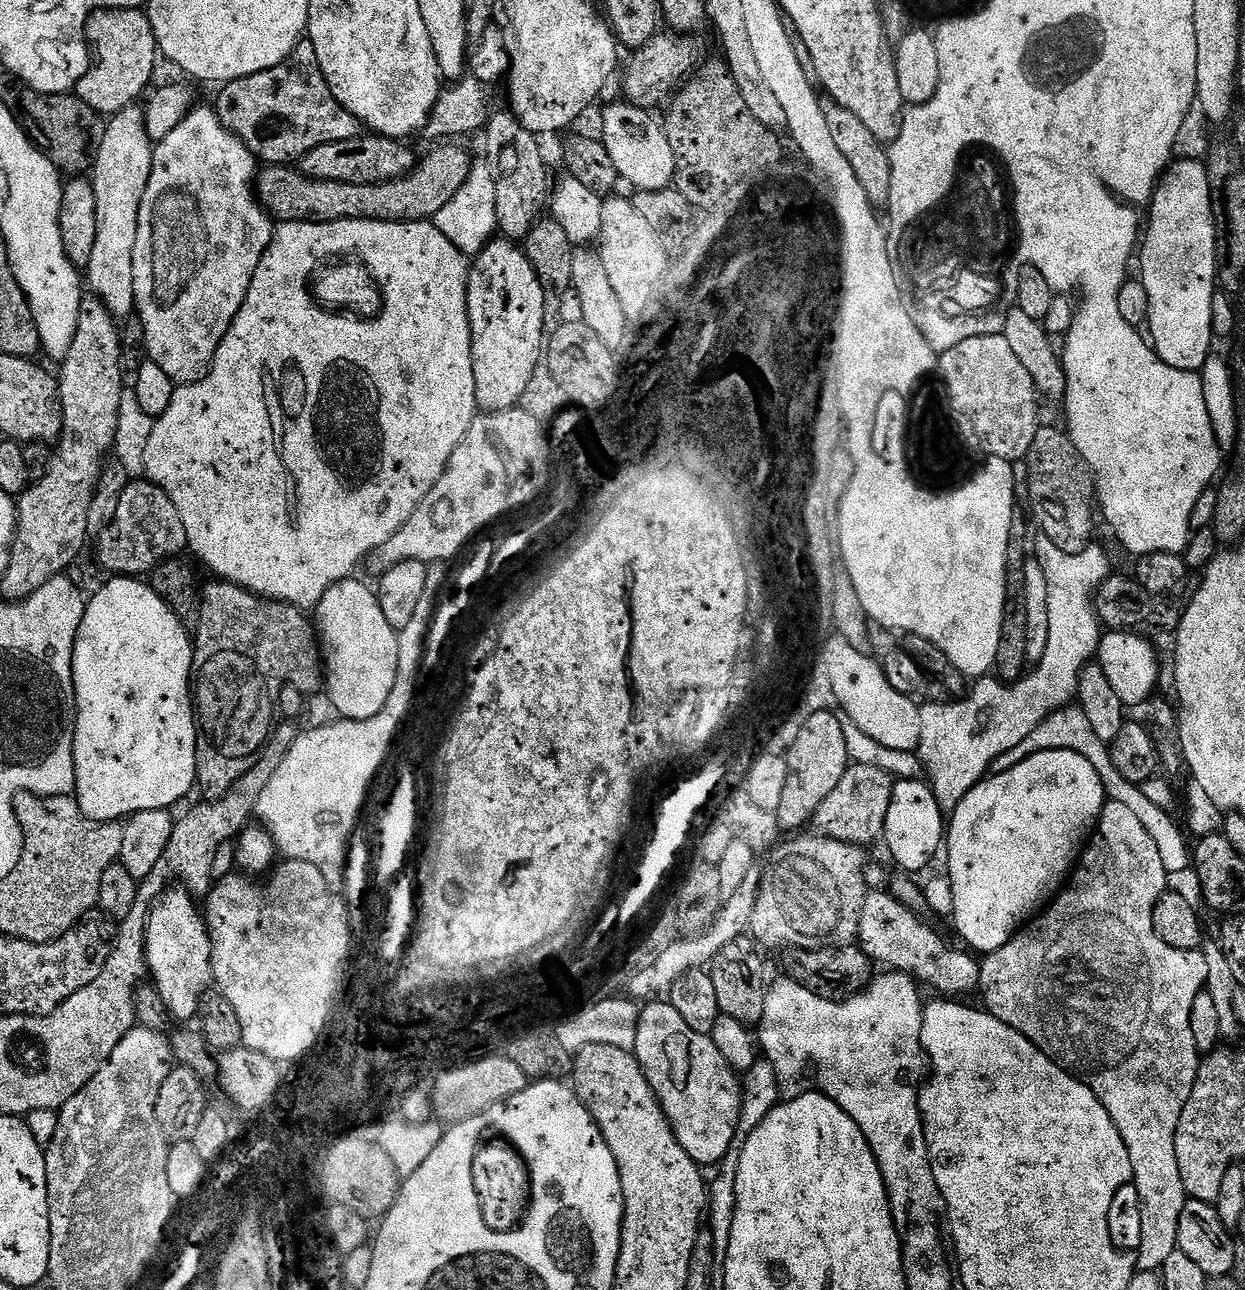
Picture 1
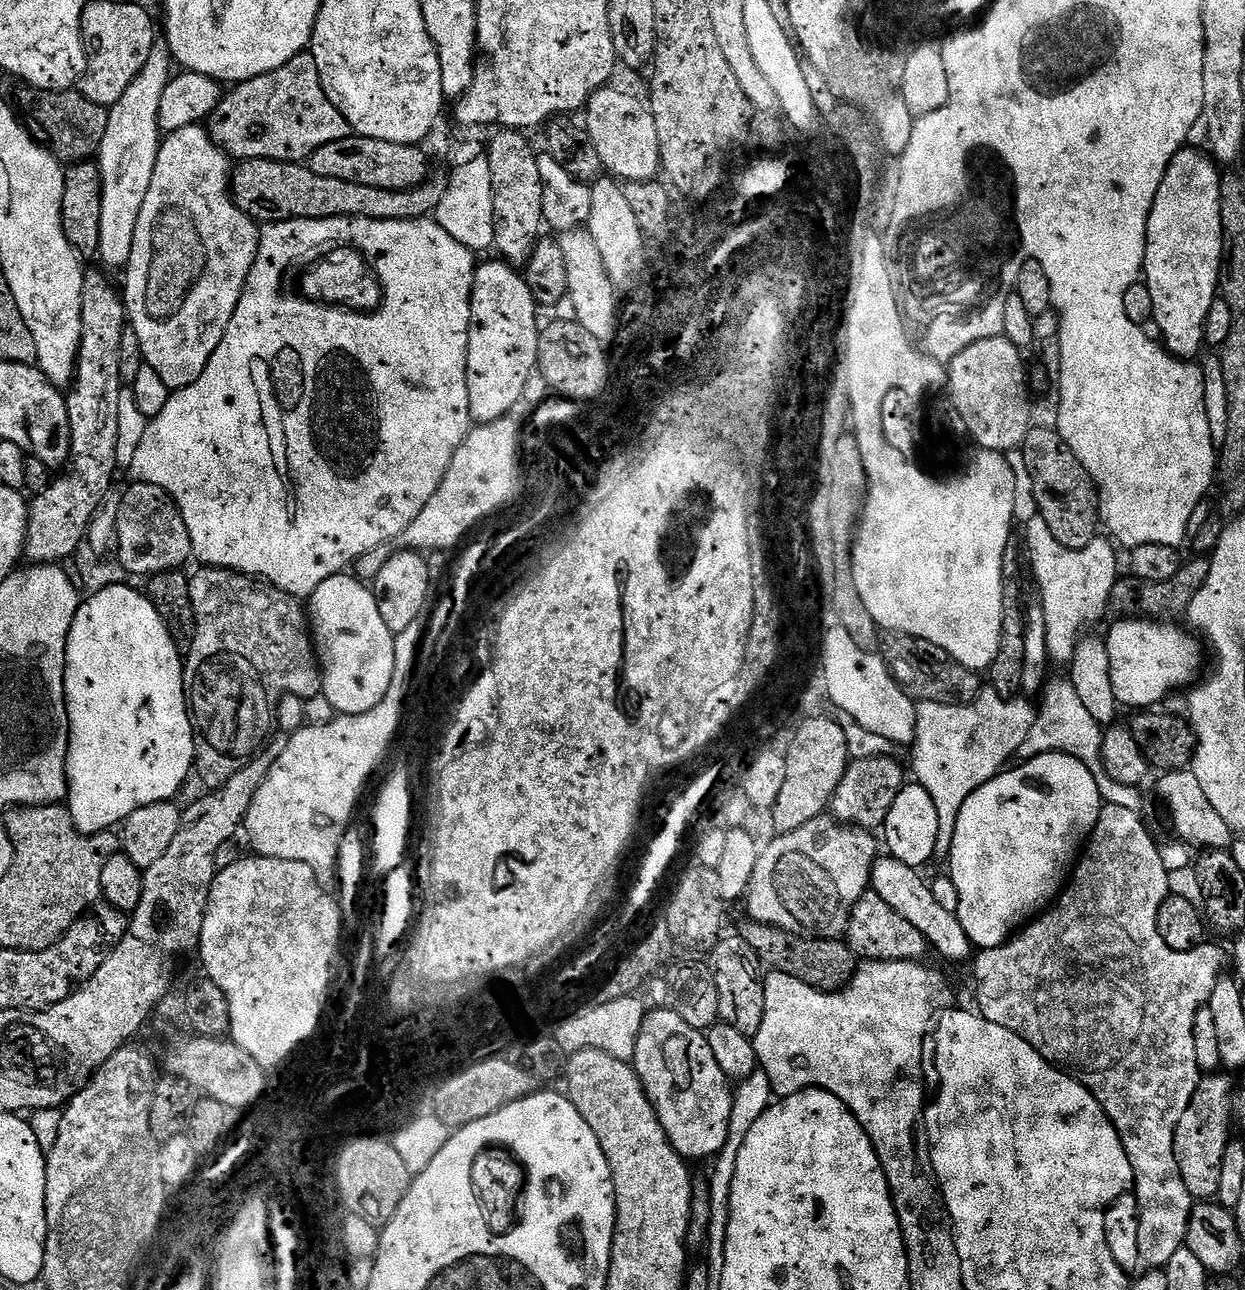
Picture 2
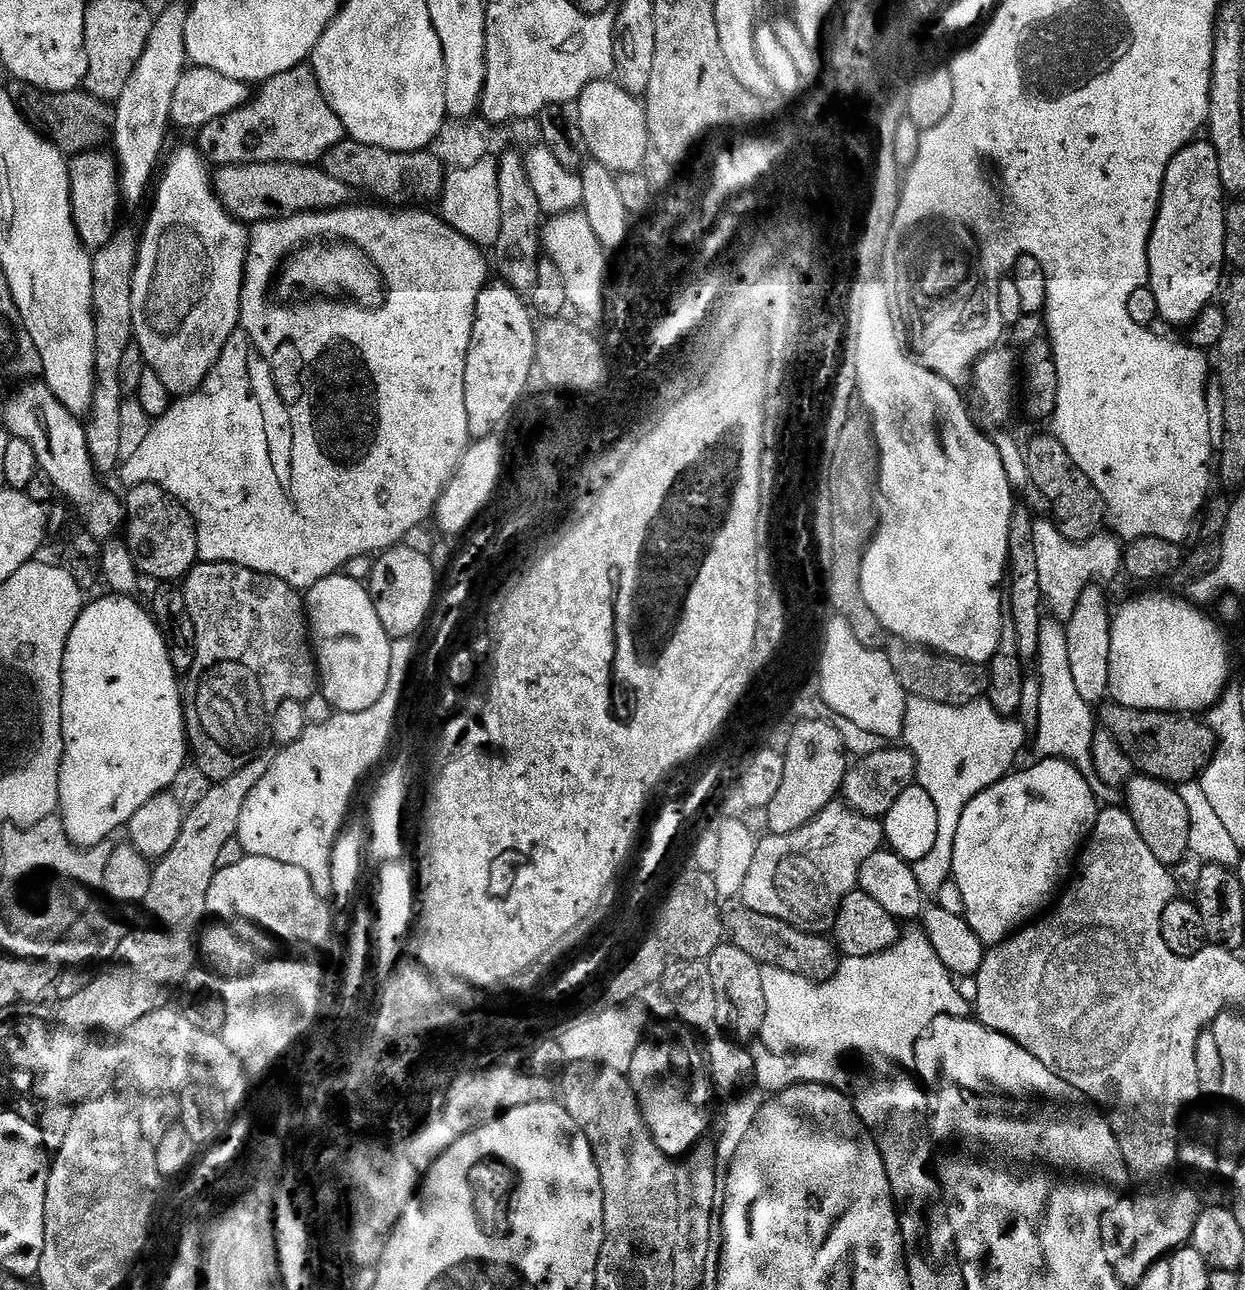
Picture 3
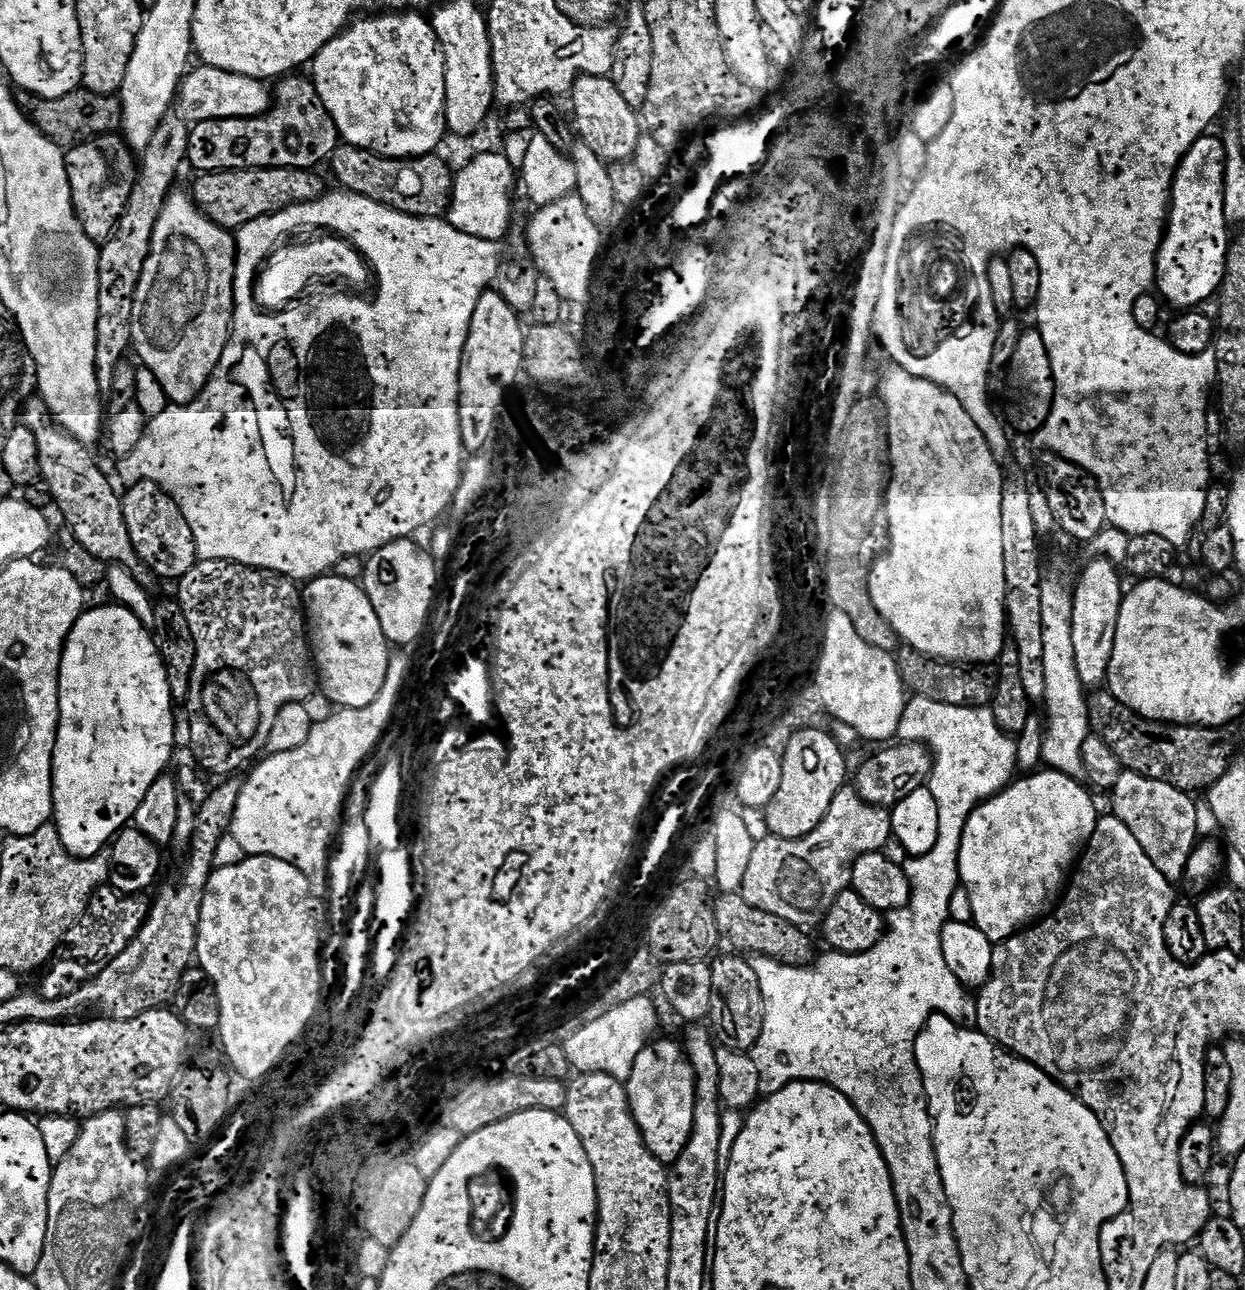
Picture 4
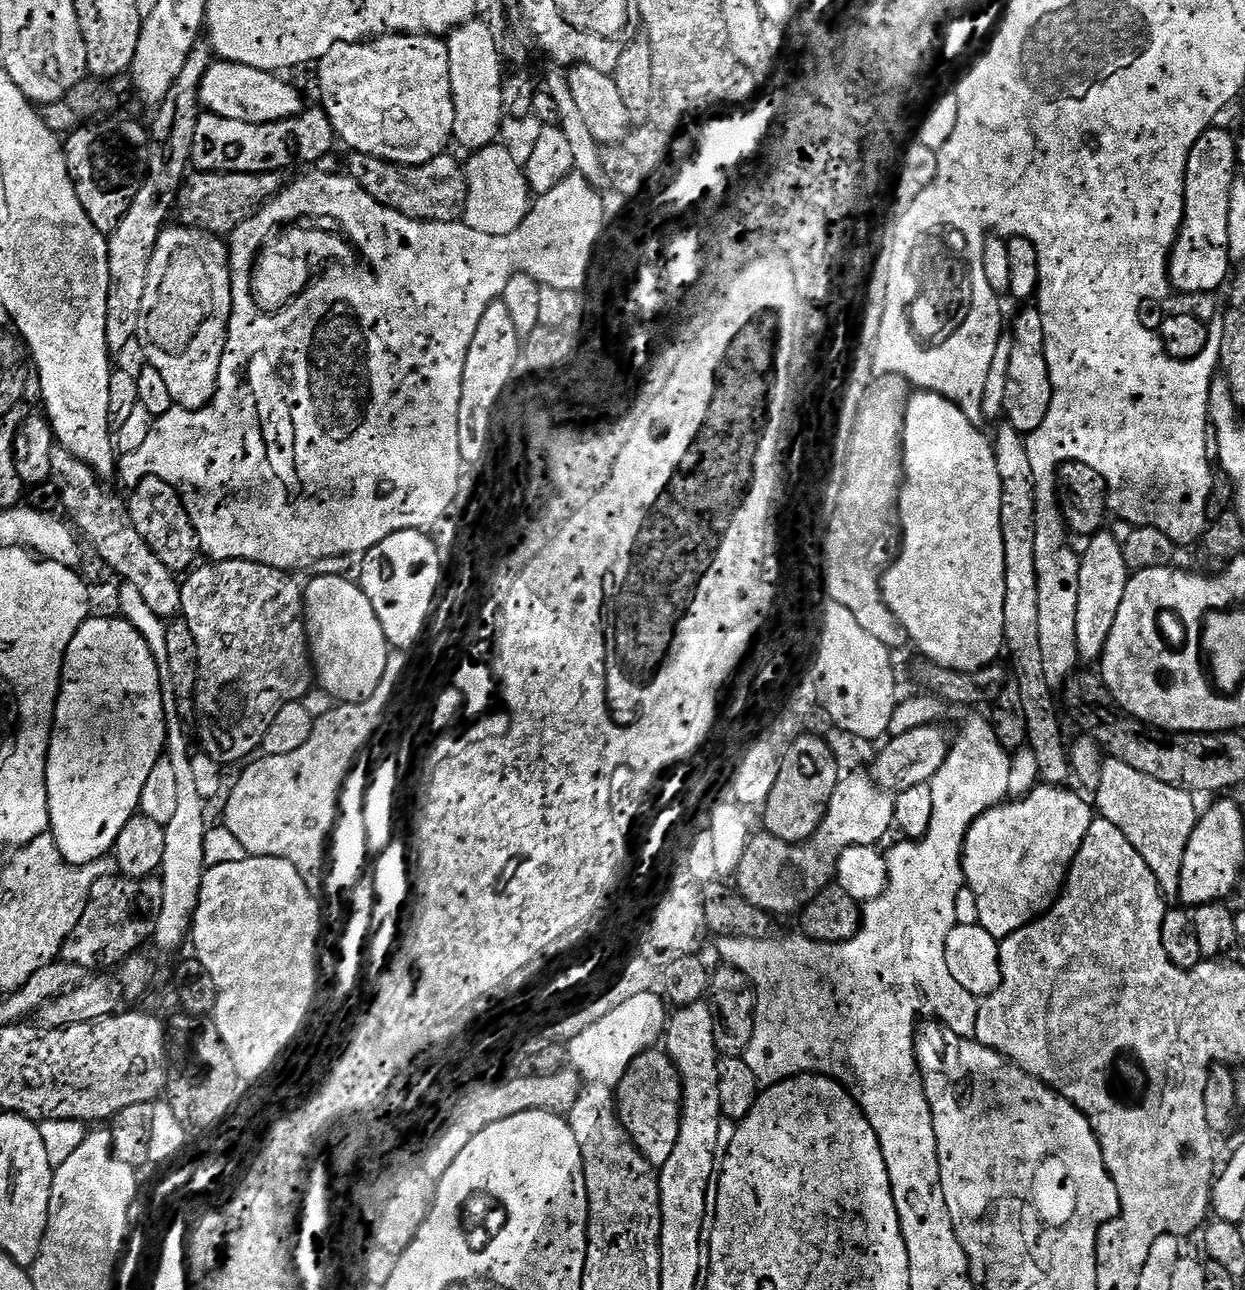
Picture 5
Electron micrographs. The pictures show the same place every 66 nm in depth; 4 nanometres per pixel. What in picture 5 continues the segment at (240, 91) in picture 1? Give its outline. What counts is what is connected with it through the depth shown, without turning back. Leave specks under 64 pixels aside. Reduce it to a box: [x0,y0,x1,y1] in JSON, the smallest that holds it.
[190,106,338,173]

